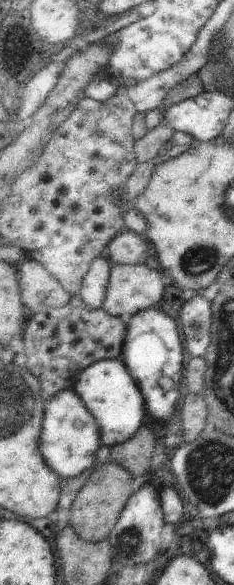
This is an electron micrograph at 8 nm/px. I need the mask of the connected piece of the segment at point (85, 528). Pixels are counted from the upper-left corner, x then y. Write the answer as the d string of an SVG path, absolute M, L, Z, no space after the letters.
M109 461L98 465L71 504L69 525L86 542L107 540L128 499L134 494L135 486L135 478L120 465Z

